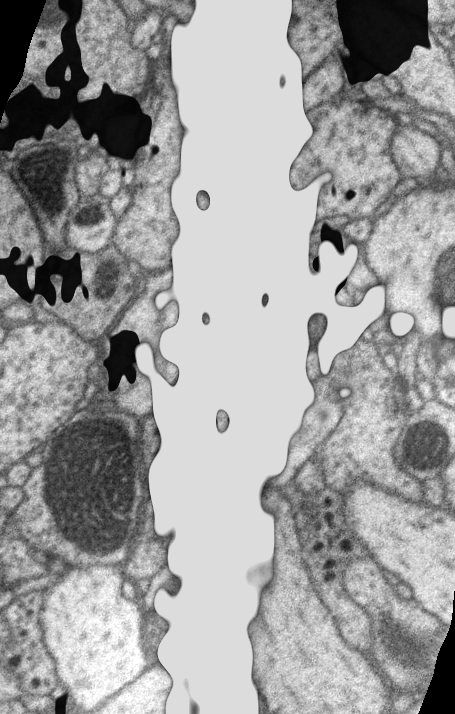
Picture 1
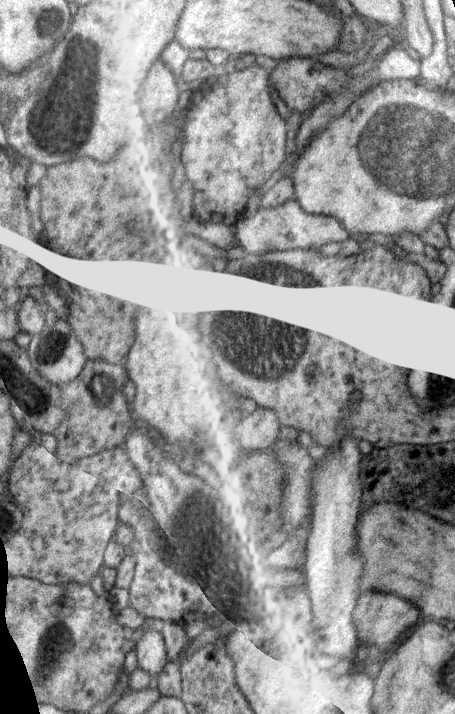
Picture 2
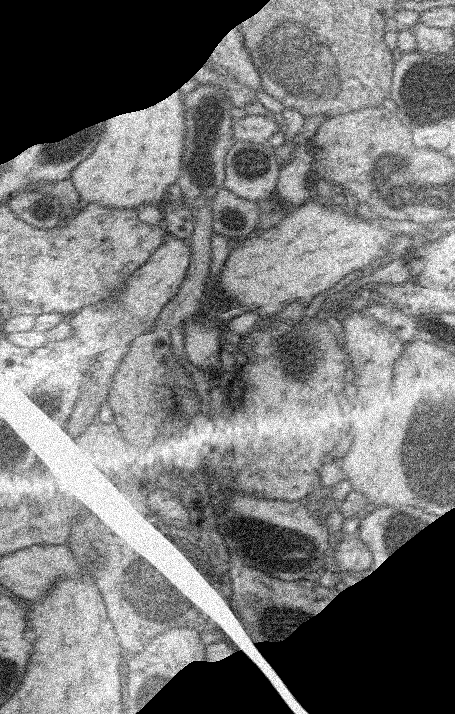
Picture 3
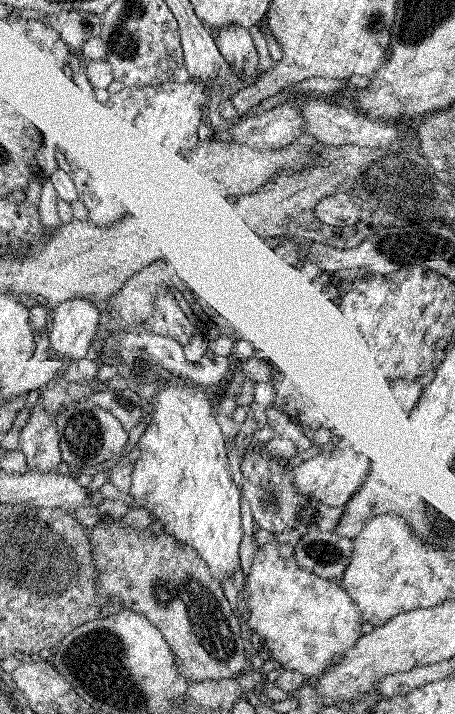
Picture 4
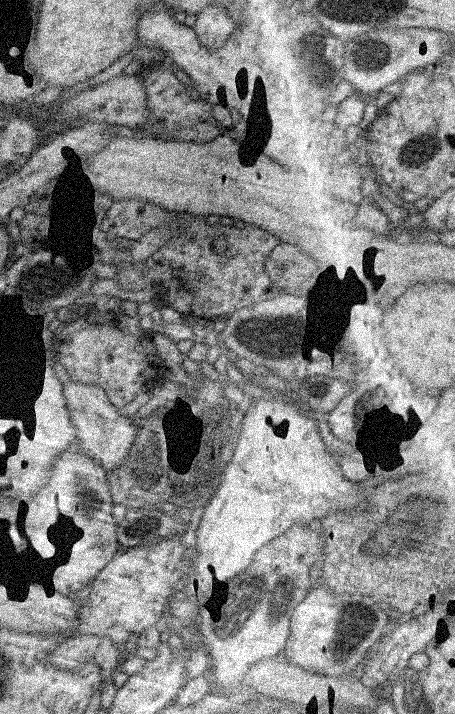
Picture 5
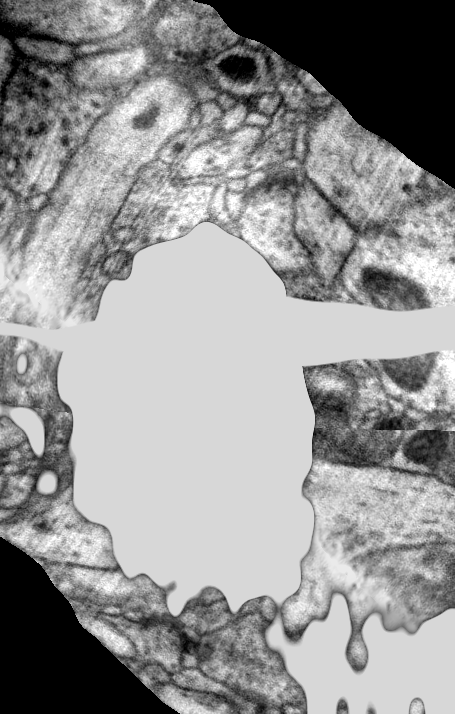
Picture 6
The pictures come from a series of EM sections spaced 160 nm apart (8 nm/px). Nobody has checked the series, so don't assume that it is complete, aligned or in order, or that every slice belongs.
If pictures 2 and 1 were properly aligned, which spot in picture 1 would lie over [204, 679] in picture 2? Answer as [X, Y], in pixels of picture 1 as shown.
[27, 619]

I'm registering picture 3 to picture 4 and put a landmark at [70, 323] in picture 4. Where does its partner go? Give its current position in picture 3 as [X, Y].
[165, 252]

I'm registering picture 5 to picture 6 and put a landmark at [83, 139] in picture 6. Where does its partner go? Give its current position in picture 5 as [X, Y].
[138, 136]

